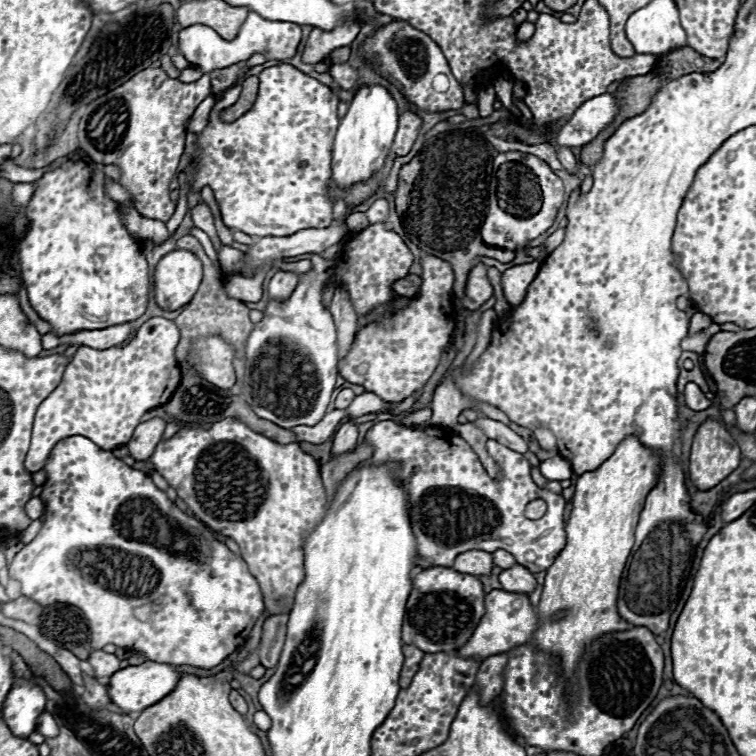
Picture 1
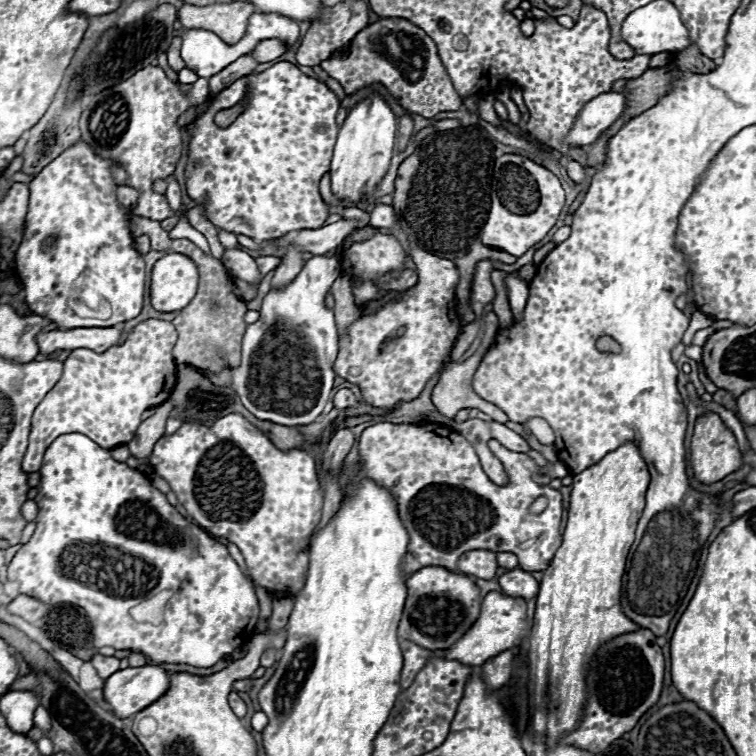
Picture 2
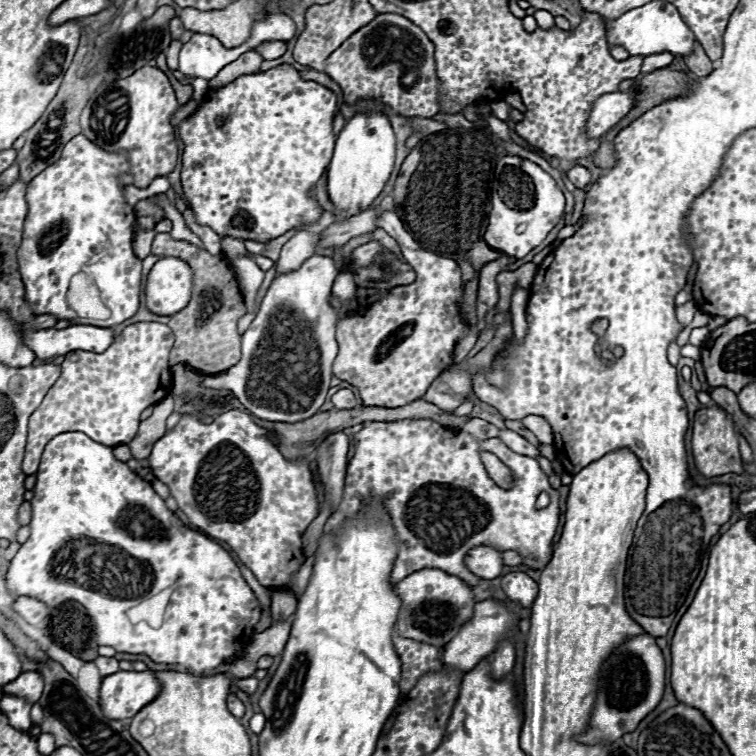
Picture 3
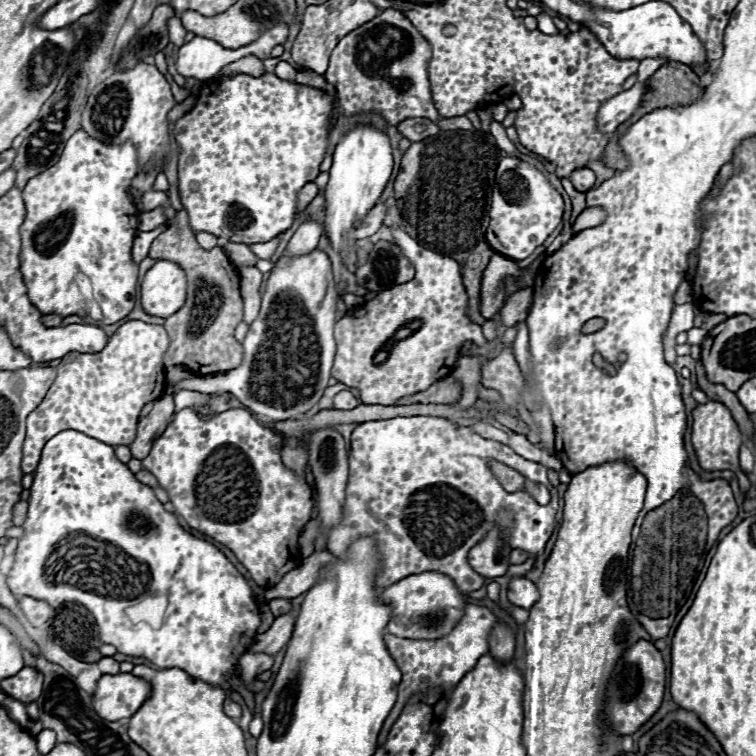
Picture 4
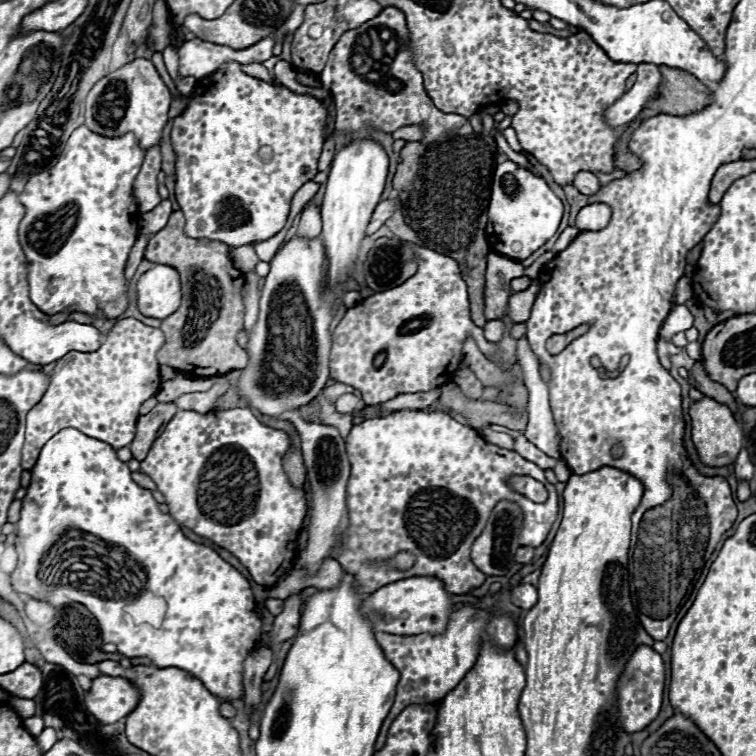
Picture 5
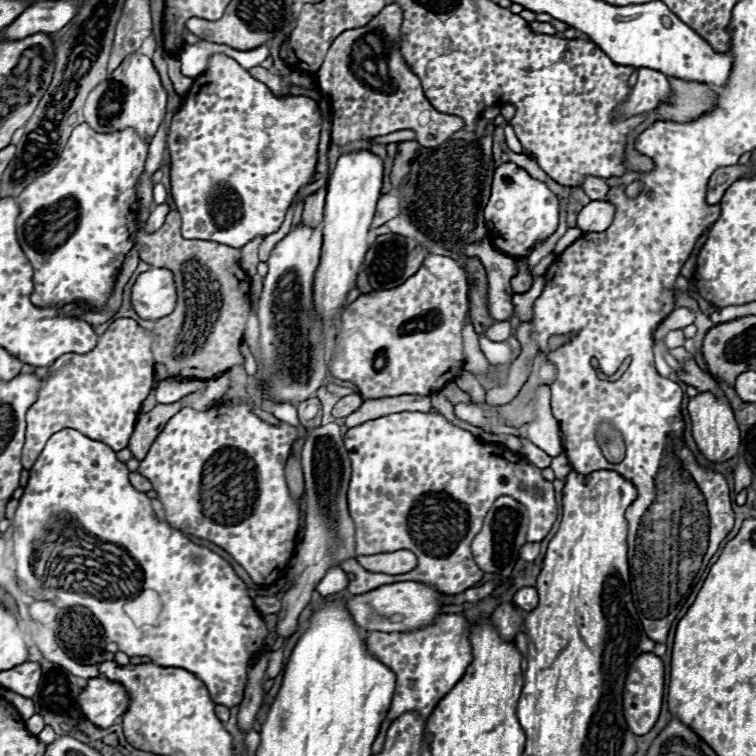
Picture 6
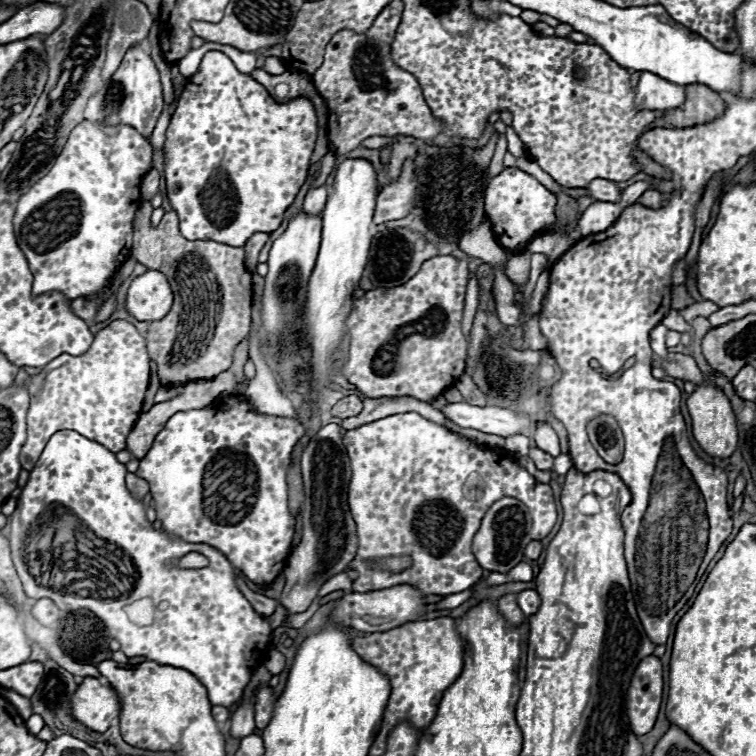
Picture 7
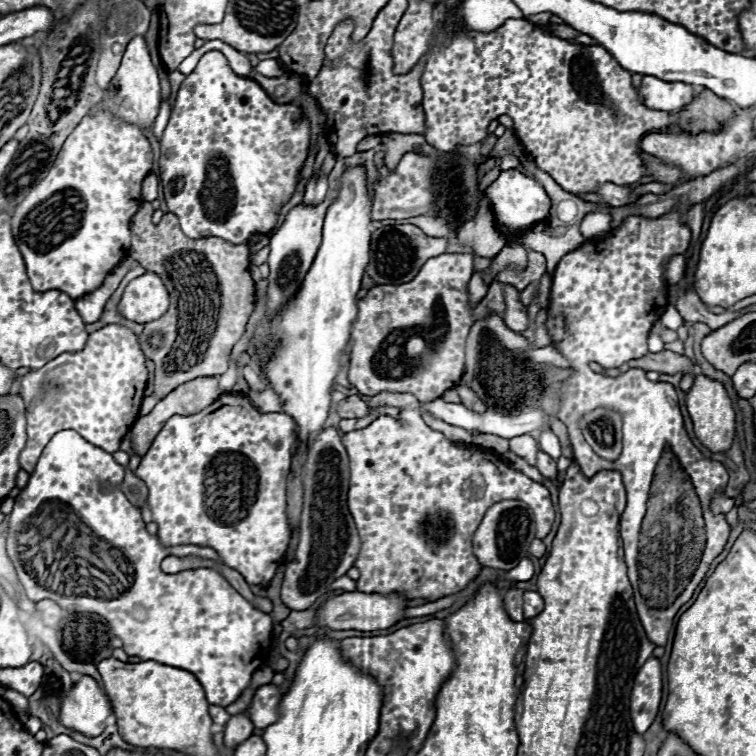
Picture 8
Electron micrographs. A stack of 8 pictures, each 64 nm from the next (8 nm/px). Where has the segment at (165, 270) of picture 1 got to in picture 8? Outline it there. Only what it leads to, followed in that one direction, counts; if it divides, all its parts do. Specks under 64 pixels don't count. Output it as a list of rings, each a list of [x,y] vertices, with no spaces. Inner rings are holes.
[[[146,272],[126,286],[118,312],[128,320],[146,324],[162,318],[162,314],[168,310],[168,304],[170,296],[162,278],[154,272]]]

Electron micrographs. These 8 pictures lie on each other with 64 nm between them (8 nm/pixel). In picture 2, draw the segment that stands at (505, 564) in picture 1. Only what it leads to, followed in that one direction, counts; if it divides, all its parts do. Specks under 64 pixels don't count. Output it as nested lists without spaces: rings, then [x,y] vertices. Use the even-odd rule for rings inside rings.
[[[498,552],[496,558],[498,558],[498,566],[500,566],[500,568],[512,570],[512,568],[518,566],[518,558],[516,558],[514,554],[510,554],[510,552]]]

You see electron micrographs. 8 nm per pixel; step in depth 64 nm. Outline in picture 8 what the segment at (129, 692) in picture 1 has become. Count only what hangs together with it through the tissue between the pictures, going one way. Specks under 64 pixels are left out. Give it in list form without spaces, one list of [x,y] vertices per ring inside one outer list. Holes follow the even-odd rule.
[[[82,676],[62,702],[60,722],[92,738],[104,732],[106,718],[112,714],[114,710],[104,688],[94,678]]]

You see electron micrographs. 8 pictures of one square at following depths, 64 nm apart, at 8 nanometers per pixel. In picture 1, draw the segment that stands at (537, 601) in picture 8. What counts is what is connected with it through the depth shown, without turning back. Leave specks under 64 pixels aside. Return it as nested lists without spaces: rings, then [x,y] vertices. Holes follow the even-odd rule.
[[[514,564],[512,568],[506,568],[500,572],[500,584],[508,592],[526,592],[530,594],[536,588],[536,580],[530,570],[526,570],[522,564]]]

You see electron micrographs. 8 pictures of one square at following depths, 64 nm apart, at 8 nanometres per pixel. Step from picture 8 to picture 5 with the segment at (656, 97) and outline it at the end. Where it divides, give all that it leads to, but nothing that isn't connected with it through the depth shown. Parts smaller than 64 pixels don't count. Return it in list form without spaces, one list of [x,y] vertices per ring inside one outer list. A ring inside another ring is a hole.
[[[644,62],[642,66],[638,66],[636,74],[638,74],[636,84],[604,110],[604,118],[610,128],[618,128],[634,120],[644,110],[646,102],[656,98],[658,84],[662,82],[658,66]]]

